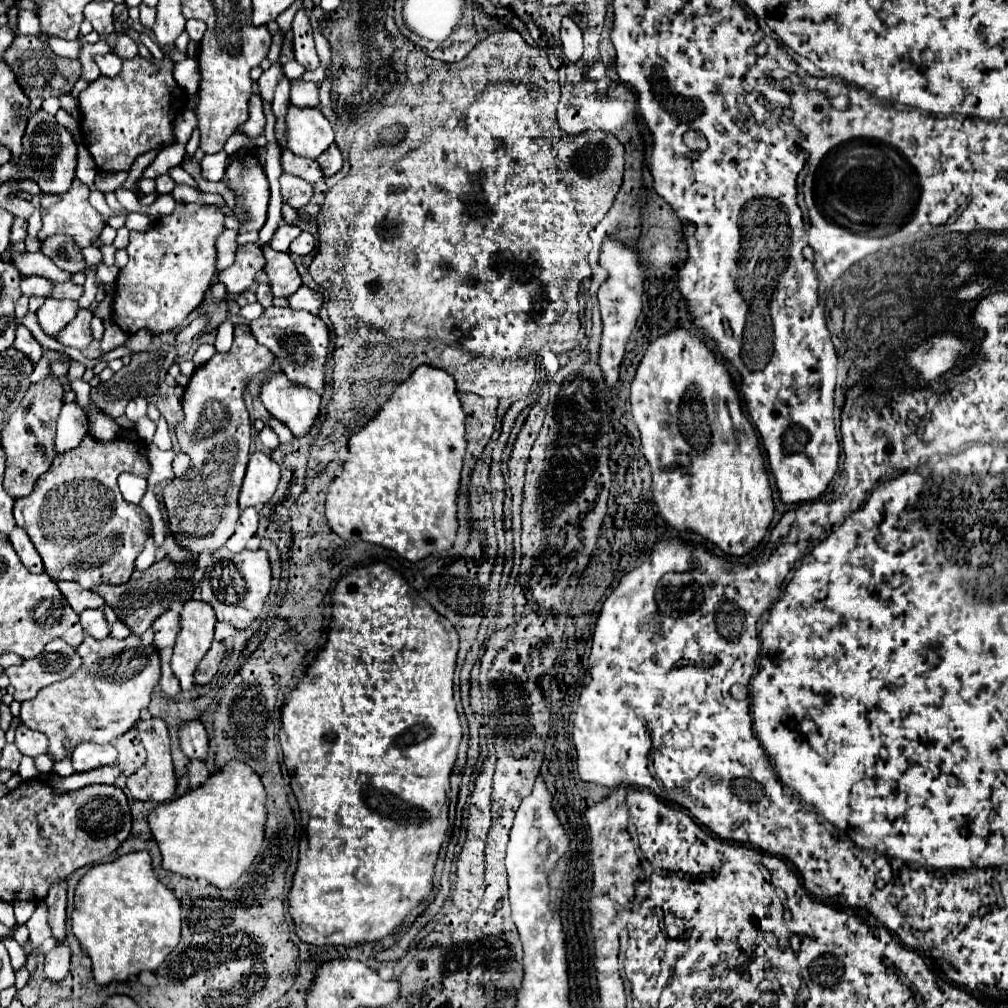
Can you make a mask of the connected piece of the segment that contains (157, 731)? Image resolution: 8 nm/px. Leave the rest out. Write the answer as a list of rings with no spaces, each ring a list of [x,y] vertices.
[[[162,719],[140,721],[138,733],[140,733],[142,745],[146,747],[148,757],[146,757],[146,763],[126,779],[126,787],[130,789],[132,797],[138,799],[138,801],[154,801],[154,803],[170,801],[174,797],[174,791],[176,791],[176,775],[174,775],[174,767],[172,767],[170,739],[168,739],[166,723]]]

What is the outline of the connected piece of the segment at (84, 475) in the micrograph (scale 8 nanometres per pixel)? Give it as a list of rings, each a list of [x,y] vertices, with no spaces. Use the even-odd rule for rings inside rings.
[[[88,435],[78,449],[66,451],[64,455],[54,457],[52,467],[40,475],[36,481],[34,491],[28,497],[14,501],[14,519],[16,525],[22,527],[34,547],[38,549],[44,571],[56,579],[56,581],[74,581],[82,585],[84,589],[96,591],[94,585],[106,583],[106,585],[120,585],[126,583],[134,571],[134,561],[144,549],[144,543],[148,539],[148,519],[142,507],[132,505],[124,501],[120,489],[118,489],[118,475],[120,473],[134,473],[146,477],[150,473],[150,463],[146,459],[146,445],[142,441],[130,441],[124,437],[118,437],[116,441],[102,443]],[[100,555],[106,559],[100,565],[92,565],[90,557]]]

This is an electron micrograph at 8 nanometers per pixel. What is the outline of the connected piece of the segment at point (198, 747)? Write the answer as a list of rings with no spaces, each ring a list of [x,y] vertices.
[[[188,721],[180,725],[180,749],[188,759],[204,759],[208,755],[208,735],[200,721]]]

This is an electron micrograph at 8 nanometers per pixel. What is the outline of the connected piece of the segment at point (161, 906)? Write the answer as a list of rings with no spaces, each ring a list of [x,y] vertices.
[[[148,851],[94,865],[76,885],[72,933],[92,959],[92,975],[98,985],[126,981],[140,971],[156,971],[178,945],[180,925],[180,901],[156,879]]]

